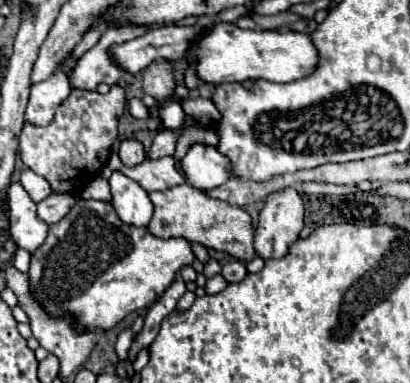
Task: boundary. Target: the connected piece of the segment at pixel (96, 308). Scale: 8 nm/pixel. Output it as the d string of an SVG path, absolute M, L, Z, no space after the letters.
M78 199L72 211L48 227L46 241L32 253L28 281L30 293L50 317L72 317L78 331L108 331L128 313L146 309L162 295L184 265L194 261L194 253L186 239L160 239L148 227L132 227L120 221L114 207L98 199Z

